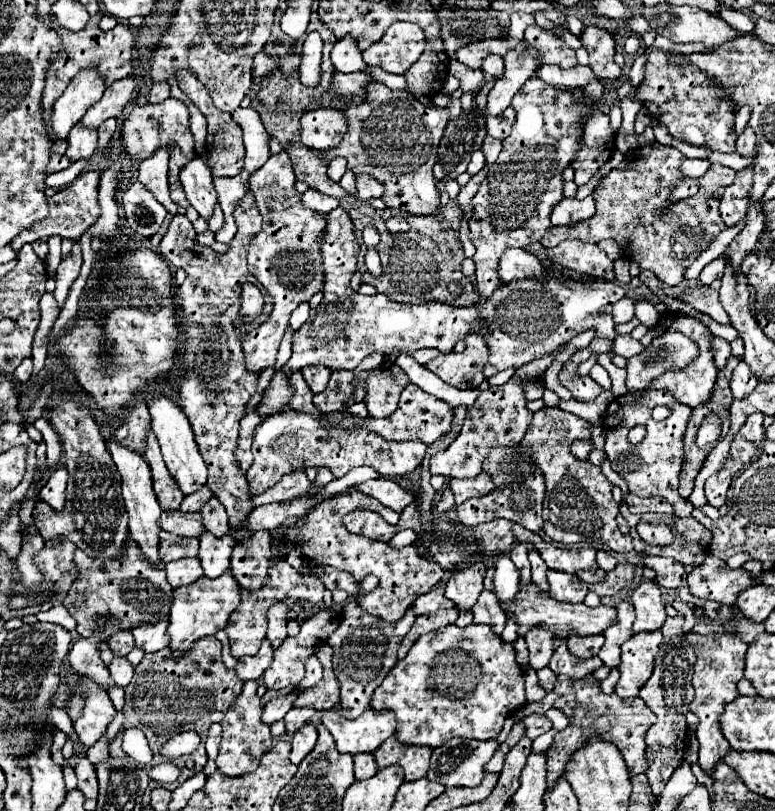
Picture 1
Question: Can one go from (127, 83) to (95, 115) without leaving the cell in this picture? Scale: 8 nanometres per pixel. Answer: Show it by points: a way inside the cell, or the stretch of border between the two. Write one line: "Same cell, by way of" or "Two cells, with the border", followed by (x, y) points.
Same cell, by way of (113, 100)

